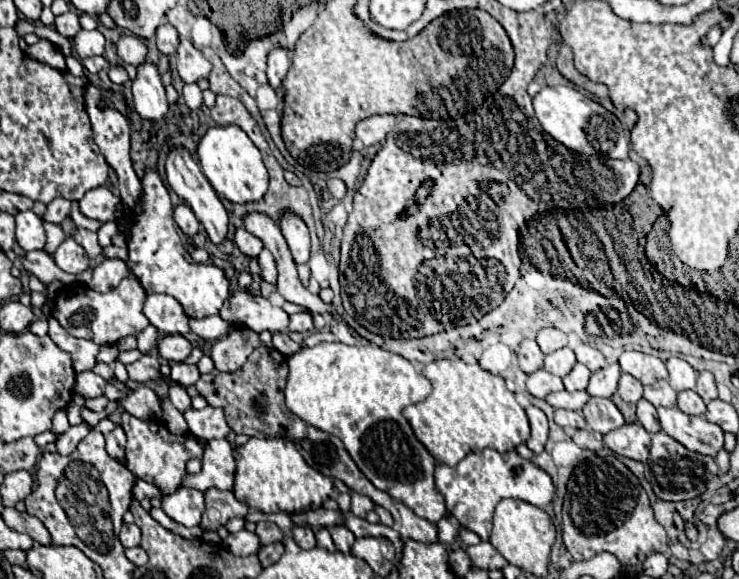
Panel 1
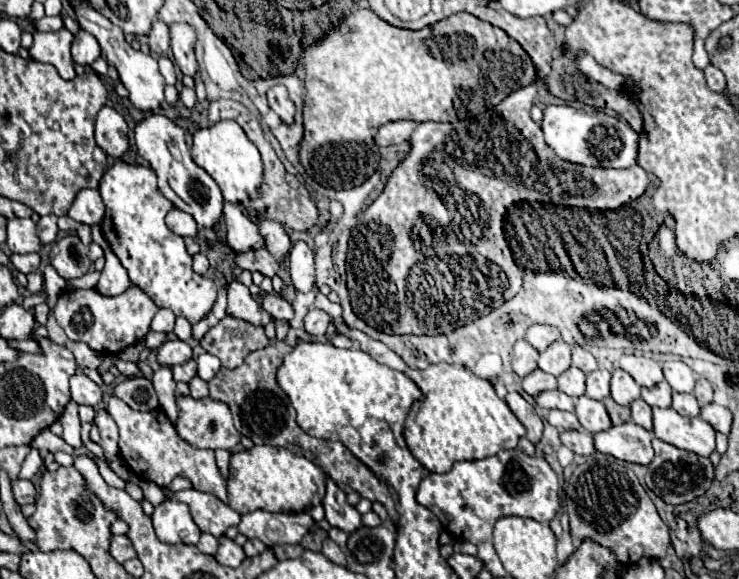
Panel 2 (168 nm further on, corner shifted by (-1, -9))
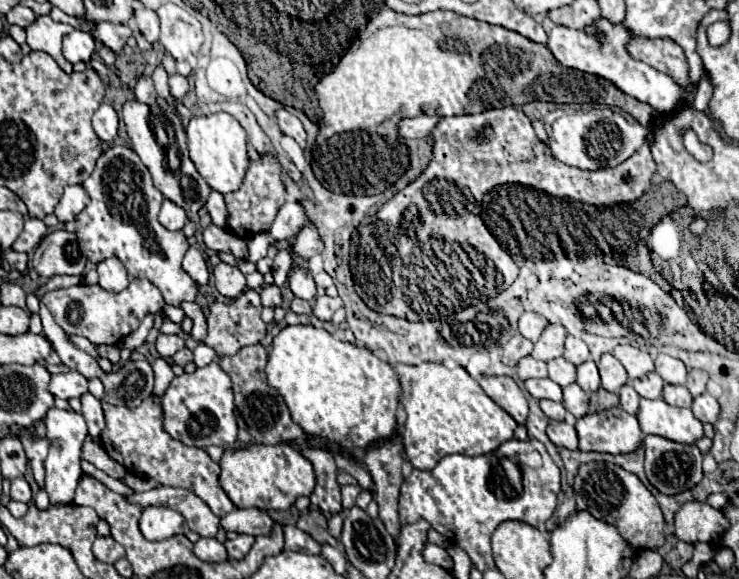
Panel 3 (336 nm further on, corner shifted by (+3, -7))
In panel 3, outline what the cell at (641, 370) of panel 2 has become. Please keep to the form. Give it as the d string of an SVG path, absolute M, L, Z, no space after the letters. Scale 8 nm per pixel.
M618 345L612 351L612 355L626 367L630 379L638 379L638 377L644 377L644 375L654 371L652 357L646 351L636 349L632 345Z

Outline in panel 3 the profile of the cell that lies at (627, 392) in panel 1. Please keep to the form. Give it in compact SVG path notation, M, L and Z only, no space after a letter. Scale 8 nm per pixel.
M610 353L602 355L600 363L598 363L598 369L600 369L600 379L602 379L602 387L606 391L612 391L612 393L618 393L620 387L624 383L628 383L628 373L624 371L622 363L612 357Z

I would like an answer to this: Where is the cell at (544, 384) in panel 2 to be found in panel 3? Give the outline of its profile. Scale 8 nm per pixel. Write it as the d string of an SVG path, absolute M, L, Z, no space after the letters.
M524 357L518 363L518 377L522 381L526 381L526 379L544 379L544 377L548 377L546 363L544 361L536 361L534 357Z

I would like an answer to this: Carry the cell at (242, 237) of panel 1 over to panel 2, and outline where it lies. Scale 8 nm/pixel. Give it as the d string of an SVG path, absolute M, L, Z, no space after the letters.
M224 201L222 219L226 225L226 241L234 251L264 249L264 243L258 235L258 227L242 213L238 205Z

